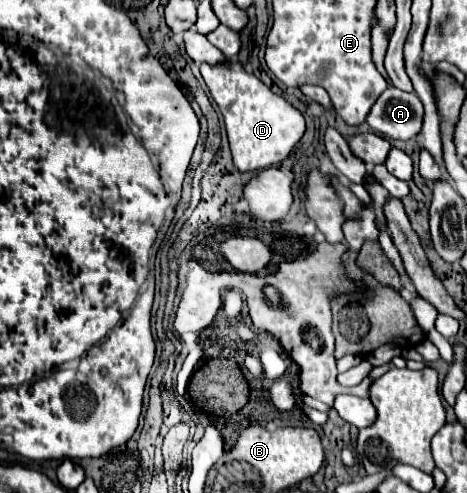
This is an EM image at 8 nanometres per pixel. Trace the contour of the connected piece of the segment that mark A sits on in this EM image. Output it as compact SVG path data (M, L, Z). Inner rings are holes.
M389 85L375 101L367 123L373 131L389 139L415 139L421 133L423 103L417 93L405 93Z

